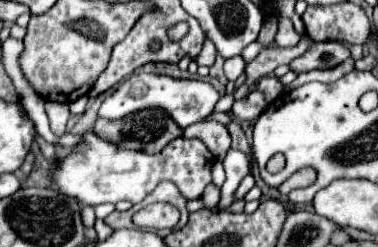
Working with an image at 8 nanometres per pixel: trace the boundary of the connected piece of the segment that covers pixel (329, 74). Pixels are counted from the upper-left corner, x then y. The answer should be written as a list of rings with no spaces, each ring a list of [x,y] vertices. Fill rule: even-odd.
[[[348,59],[348,61],[344,61],[342,65],[338,65],[338,67],[334,67],[334,69],[324,69],[324,71],[308,71],[308,73],[302,73],[302,75],[298,75],[290,85],[286,85],[286,93],[288,91],[294,91],[296,87],[302,87],[302,85],[306,85],[306,83],[310,83],[310,81],[320,81],[320,83],[334,83],[334,81],[338,81],[340,77],[344,77],[346,73],[350,73],[354,69],[354,59]]]

